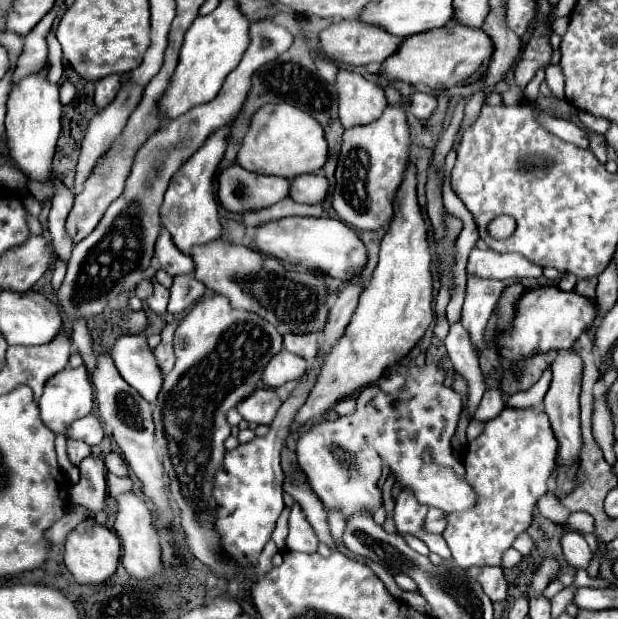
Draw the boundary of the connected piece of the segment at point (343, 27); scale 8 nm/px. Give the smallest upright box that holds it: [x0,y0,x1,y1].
[319,20,403,66]

